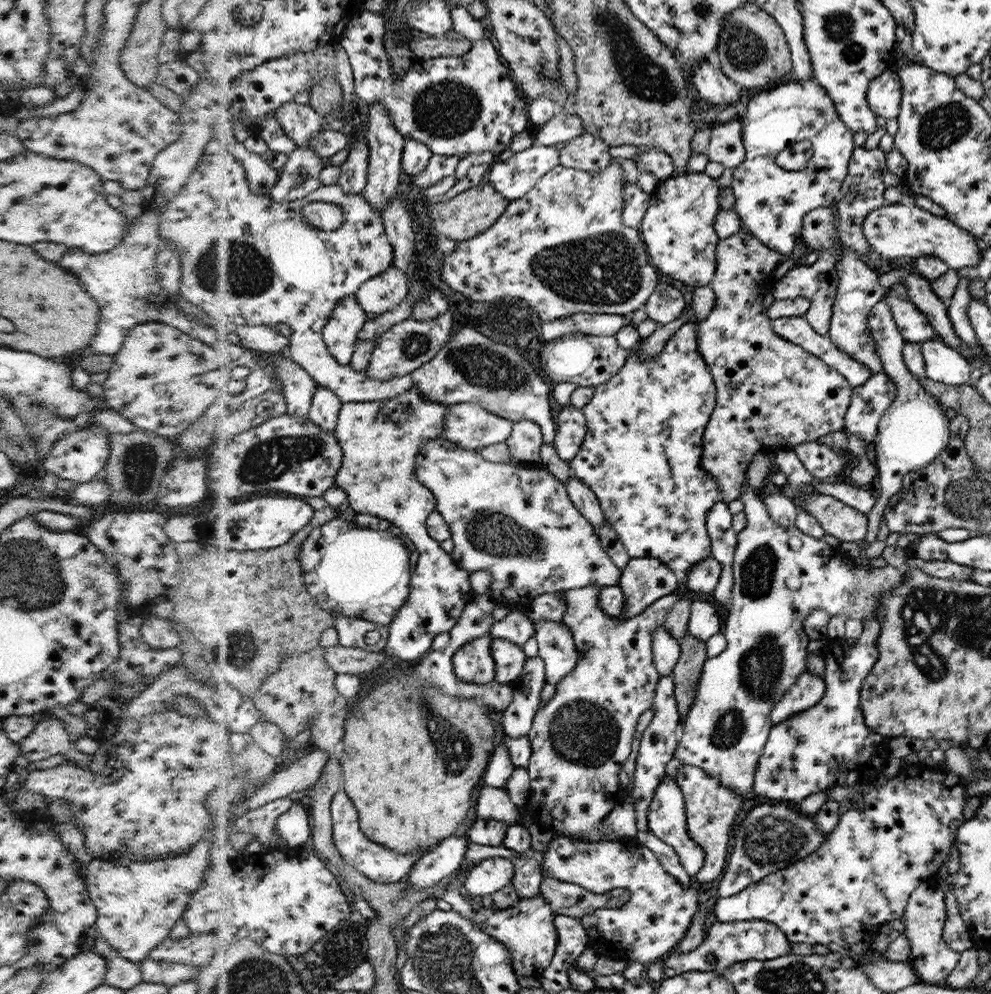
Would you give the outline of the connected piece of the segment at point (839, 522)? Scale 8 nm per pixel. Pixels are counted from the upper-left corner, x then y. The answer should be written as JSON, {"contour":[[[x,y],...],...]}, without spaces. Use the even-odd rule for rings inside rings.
{"contour":[[[810,492],[794,499],[798,510],[807,510],[816,517],[829,535],[841,542],[862,540],[868,530],[867,515],[854,510],[833,495]]]}

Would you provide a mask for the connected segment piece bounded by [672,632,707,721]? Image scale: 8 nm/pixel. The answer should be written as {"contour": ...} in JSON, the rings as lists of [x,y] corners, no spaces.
{"contour":[[[686,632],[686,635],[684,635],[684,639],[680,641],[681,644],[681,653],[678,659],[678,662],[676,663],[676,666],[672,669],[672,677],[675,684],[675,698],[678,704],[678,712],[681,714],[681,721],[682,716],[686,716],[688,714],[688,711],[690,711],[690,707],[692,707],[692,703],[694,703],[694,695],[696,695],[696,687],[698,684],[698,681],[700,680],[703,664],[706,662],[707,659],[707,644],[692,637],[690,633]]]}

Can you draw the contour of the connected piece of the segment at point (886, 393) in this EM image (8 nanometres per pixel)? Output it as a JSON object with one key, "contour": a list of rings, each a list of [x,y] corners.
{"contour":[[[884,372],[873,374],[862,386],[853,387],[852,404],[845,414],[845,434],[857,434],[867,444],[873,444],[880,432],[880,420],[896,400],[896,385]]]}

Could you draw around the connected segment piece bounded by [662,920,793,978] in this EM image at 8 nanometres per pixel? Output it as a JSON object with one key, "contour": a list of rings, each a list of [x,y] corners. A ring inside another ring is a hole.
{"contour":[[[716,921],[708,929],[704,940],[690,952],[680,955],[677,951],[668,955],[663,961],[665,978],[689,973],[694,970],[714,970],[722,973],[724,969],[737,962],[753,960],[774,960],[790,954],[792,944],[785,931],[780,930],[774,923],[766,921]]]}

